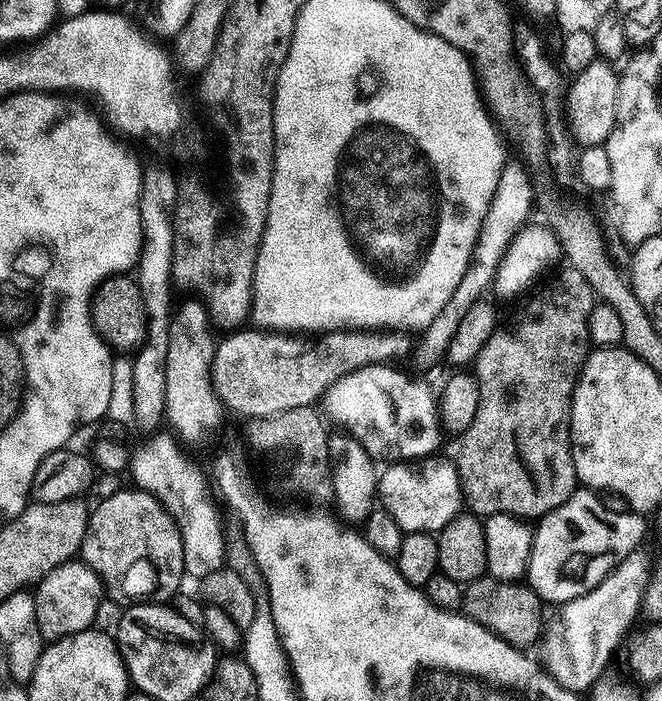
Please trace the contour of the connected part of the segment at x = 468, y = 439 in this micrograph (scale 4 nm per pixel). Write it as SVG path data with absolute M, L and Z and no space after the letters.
M564 266L564 269L545 288L538 288L523 301L523 303L525 302L524 309L509 324L501 323L490 334L490 338L486 338L486 346L482 346L482 350L474 361L474 375L480 387L478 414L474 414L474 422L470 422L466 431L459 433L460 445L456 448L454 463L458 470L460 488L464 491L464 504L467 511L477 518L487 518L496 512L505 512L521 518L529 518L528 516L539 518L545 516L550 510L562 506L562 502L566 502L566 498L570 498L570 494L575 492L578 487L572 461L572 445L568 434L568 415L572 409L572 391L576 385L576 377L580 375L584 360L590 351L588 323L590 322L590 310L594 303L592 287L590 282L586 282L586 278L582 278L582 274L578 274L578 270Z

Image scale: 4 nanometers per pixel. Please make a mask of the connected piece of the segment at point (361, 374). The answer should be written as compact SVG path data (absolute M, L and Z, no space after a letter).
M371 364L362 370L354 370L338 378L338 382L329 386L322 397L326 416L328 411L327 419L332 419L336 423L333 425L339 426L358 442L362 442L364 449L377 462L423 460L425 456L431 456L439 449L436 447L440 444L440 436L442 437L437 393L433 389L431 392L422 381L415 380L396 368L399 367L392 364Z

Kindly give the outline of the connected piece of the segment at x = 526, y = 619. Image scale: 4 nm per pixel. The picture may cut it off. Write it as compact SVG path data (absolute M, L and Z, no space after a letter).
M485 574L478 580L471 580L462 588L463 615L486 626L486 630L521 650L531 649L531 644L541 639L540 607L542 607L540 597L524 582L493 580L491 576Z

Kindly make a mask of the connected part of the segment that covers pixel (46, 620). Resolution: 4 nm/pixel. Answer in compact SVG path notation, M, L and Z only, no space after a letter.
M73 558L40 579L40 583L35 585L34 595L38 630L44 635L45 641L51 642L93 627L92 619L100 608L100 599L103 601L106 593L98 574L94 574L94 570L90 570L83 560Z

